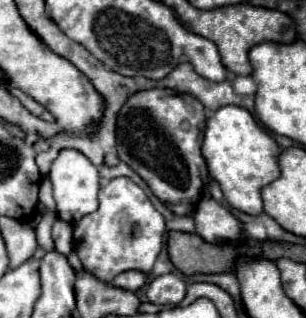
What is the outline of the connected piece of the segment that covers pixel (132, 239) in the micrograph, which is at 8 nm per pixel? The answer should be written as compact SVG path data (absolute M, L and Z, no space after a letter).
M124 176L106 182L100 188L98 200L98 210L74 224L76 252L84 268L106 282L126 270L140 270L150 274L162 250L166 232L162 214L152 206L142 188Z

